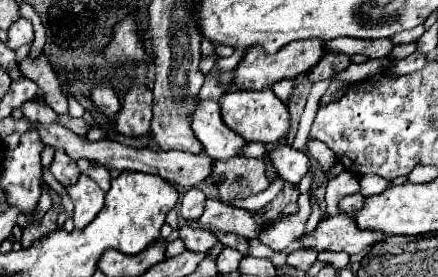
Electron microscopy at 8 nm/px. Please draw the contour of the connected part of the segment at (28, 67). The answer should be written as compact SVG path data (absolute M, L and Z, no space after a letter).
M39 52L39 56L25 56L19 62L19 72L33 80L43 92L45 92L45 102L47 106L51 106L58 115L68 113L68 101L63 92L61 92L61 84L47 60L47 56L43 52Z

